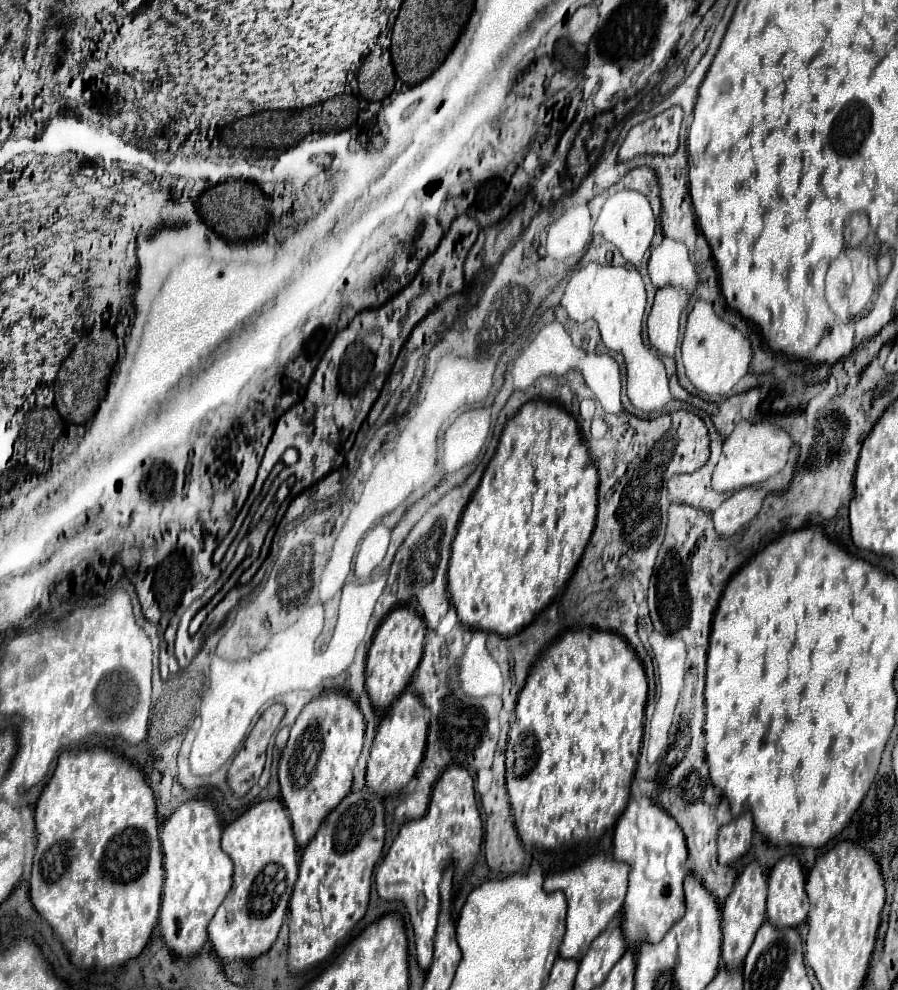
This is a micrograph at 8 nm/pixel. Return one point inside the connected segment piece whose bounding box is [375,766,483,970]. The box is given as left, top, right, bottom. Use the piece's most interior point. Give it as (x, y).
(451, 831)

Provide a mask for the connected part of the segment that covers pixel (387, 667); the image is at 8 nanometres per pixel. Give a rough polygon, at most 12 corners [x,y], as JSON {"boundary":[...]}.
{"boundary":[[393,608],[367,654],[367,694],[389,708],[411,682],[427,626]]}

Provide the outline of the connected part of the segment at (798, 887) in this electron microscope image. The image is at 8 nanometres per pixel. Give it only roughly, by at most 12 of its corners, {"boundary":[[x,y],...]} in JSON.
{"boundary":[[797,856],[769,874],[767,920],[797,928],[809,910]]}

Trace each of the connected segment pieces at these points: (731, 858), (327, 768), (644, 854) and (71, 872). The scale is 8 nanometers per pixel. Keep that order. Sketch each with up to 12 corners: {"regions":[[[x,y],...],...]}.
{"regions":[[[749,810],[719,830],[719,862],[741,858],[753,836]],[[347,692],[291,726],[279,784],[299,848],[349,794],[365,718]],[[631,796],[613,856],[631,866],[629,948],[685,914],[683,830]],[[65,750],[31,902],[71,962],[139,956],[163,888],[145,772]]]}

